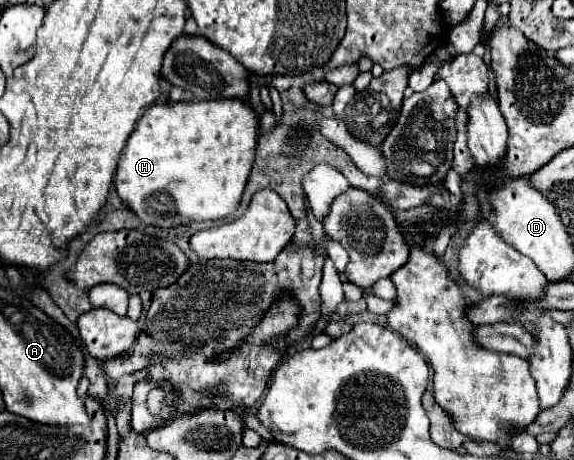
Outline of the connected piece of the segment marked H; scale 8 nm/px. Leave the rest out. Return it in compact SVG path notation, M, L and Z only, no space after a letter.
M239 98L225 100L193 100L151 106L137 122L135 132L129 136L119 154L115 188L127 206L145 222L159 228L179 224L221 220L233 214L243 198L257 152L259 116L251 104Z

